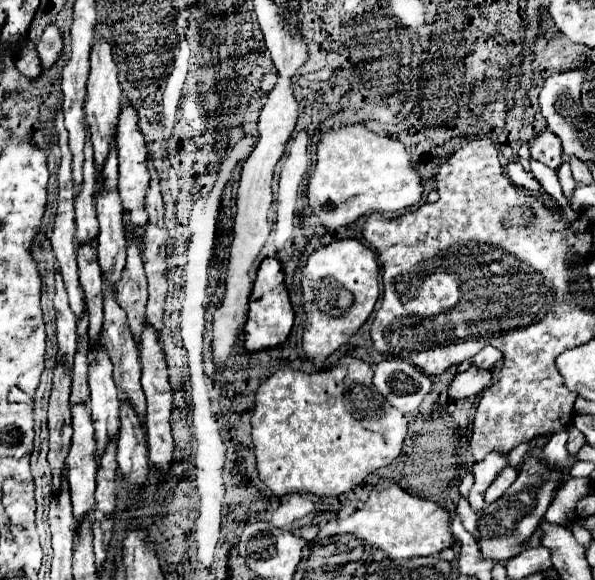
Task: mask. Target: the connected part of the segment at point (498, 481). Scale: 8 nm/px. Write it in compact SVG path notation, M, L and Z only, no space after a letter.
M505 467L505 469L493 479L493 483L487 487L487 491L485 491L485 501L487 501L487 503L497 501L499 495L503 495L503 493L507 491L507 487L515 481L515 477L517 477L517 469Z

